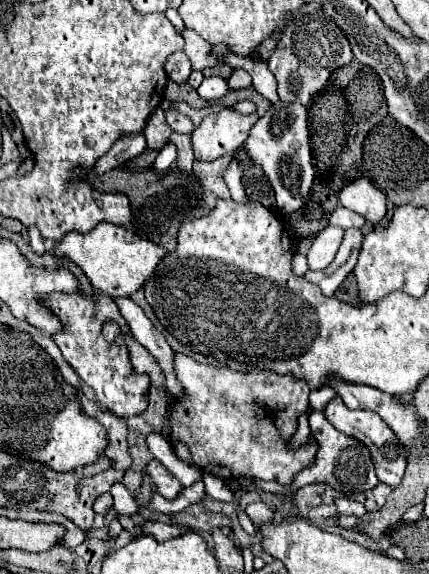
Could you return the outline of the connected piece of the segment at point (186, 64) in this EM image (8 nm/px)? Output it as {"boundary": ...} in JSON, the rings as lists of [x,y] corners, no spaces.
{"boundary":[[[178,50],[174,54],[170,54],[170,58],[166,60],[166,74],[174,80],[174,82],[186,82],[192,71],[192,65],[188,56]]]}

